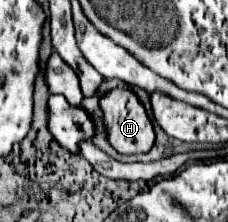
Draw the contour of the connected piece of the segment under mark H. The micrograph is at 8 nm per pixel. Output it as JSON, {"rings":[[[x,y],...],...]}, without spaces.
{"rings":[[[128,87],[124,89],[114,89],[110,91],[108,95],[104,95],[100,99],[100,107],[104,111],[104,121],[106,121],[106,129],[108,129],[108,141],[112,143],[112,147],[118,151],[118,153],[126,153],[126,155],[132,155],[132,153],[148,153],[154,145],[154,139],[156,139],[156,133],[154,133],[154,127],[152,127],[152,121],[144,109],[144,105],[140,103],[140,99],[136,97],[136,93]]]}

